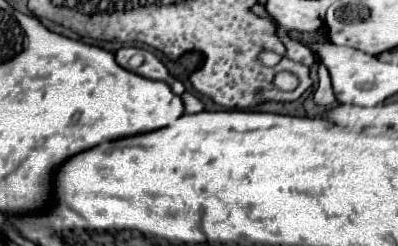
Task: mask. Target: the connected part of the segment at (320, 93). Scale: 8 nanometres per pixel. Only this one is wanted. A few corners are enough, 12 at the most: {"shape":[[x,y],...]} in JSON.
{"shape":[[319,64],[319,86],[313,96],[317,106],[335,106],[331,78]]}

